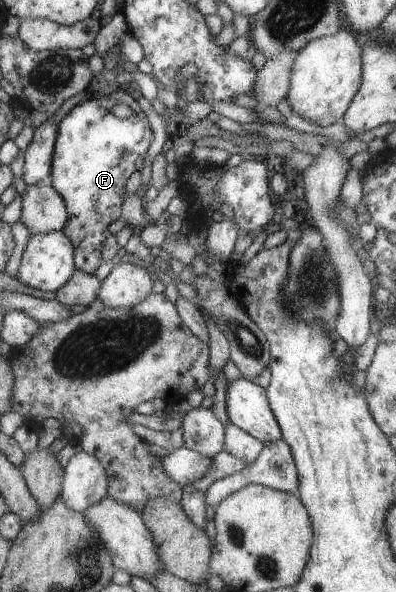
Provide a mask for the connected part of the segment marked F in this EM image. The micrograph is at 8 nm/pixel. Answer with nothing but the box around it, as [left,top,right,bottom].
[49,91,153,275]

